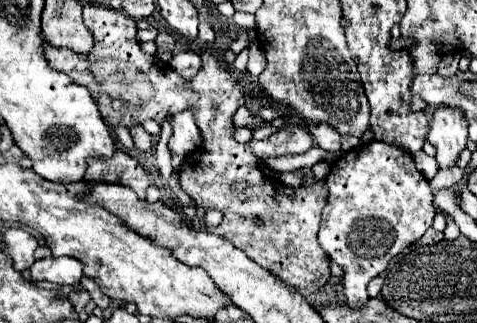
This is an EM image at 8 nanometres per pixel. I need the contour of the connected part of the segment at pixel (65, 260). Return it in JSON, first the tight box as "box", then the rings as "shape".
{"box":[31,256,83,286],"shape":[[[59,256],[59,258],[41,258],[31,266],[31,274],[33,280],[37,282],[53,282],[57,286],[75,286],[79,284],[83,272],[81,272],[83,264],[79,264],[79,260],[71,258],[71,256]]]}

